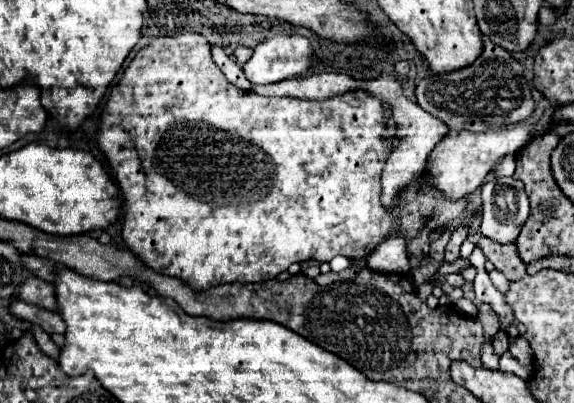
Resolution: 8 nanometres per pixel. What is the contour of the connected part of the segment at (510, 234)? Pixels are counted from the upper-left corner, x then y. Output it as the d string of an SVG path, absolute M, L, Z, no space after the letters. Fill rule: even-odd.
M487 178L483 188L483 216L481 216L481 234L491 238L497 244L515 242L521 226L529 218L529 198L525 188L515 178Z

